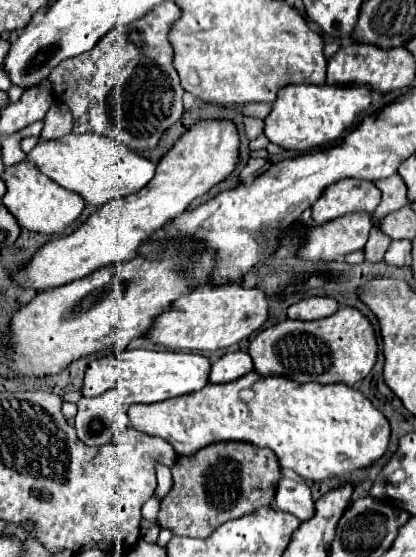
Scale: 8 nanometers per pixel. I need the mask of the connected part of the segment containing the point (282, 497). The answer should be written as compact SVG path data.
M282 469L282 477L274 493L274 505L296 515L300 521L308 521L314 515L314 499L310 487L294 471Z

